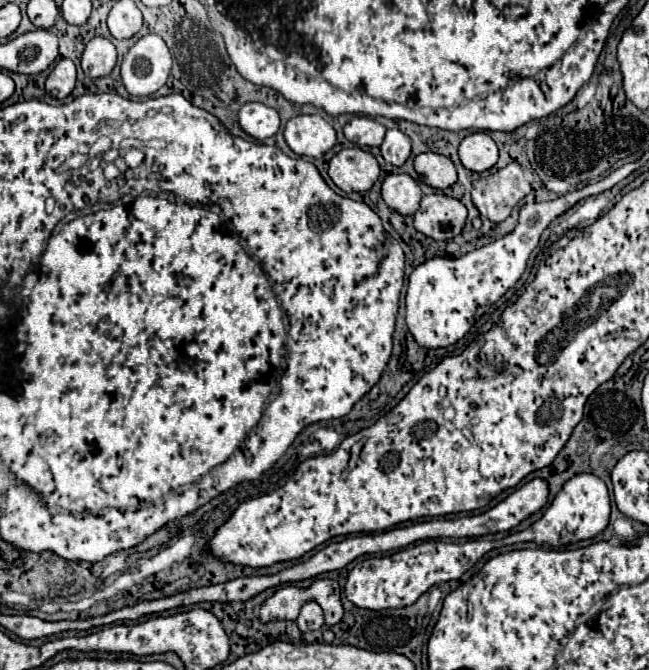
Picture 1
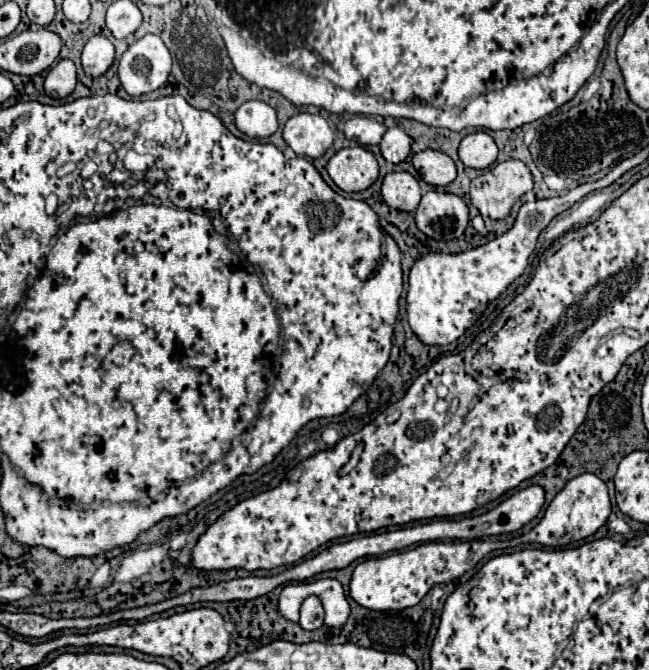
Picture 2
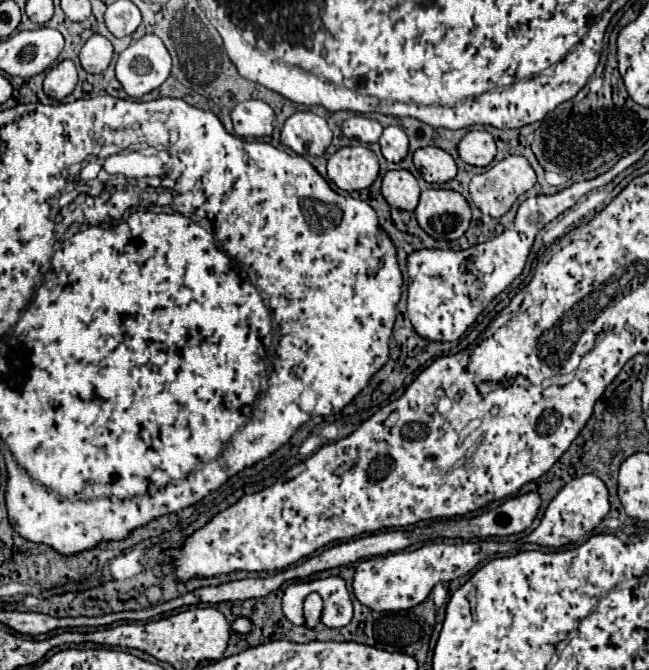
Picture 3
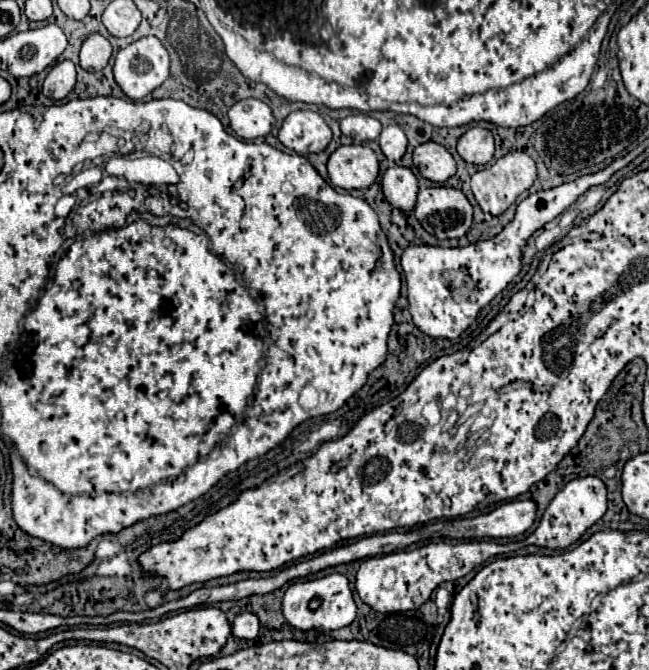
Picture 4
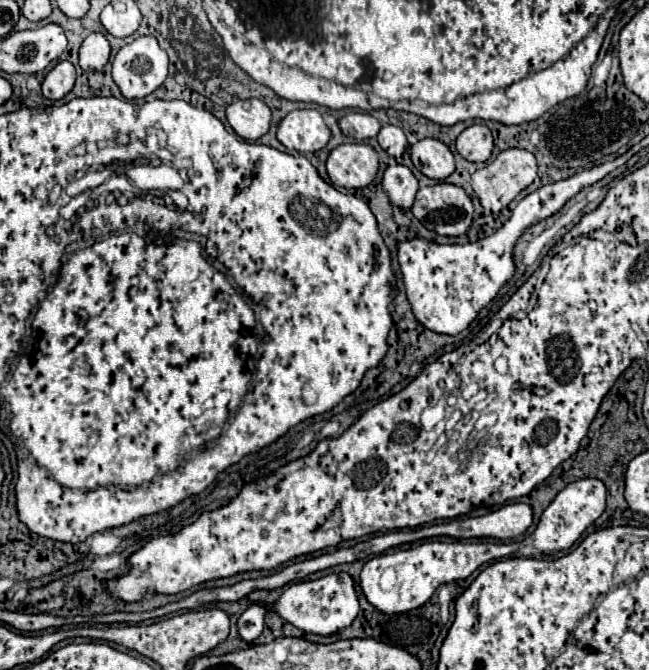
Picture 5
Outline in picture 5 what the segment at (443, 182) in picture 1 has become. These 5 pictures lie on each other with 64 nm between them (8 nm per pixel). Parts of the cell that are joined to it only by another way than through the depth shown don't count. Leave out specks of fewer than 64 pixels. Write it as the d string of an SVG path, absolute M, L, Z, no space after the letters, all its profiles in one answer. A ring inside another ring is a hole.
M424 138L410 148L414 166L432 180L444 180L454 172L454 156L446 144L436 138Z

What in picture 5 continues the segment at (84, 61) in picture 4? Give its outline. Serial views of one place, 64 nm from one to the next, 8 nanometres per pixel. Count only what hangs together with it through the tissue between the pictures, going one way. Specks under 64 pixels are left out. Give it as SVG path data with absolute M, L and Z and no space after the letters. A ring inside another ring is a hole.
M90 34L80 46L80 68L102 70L110 58L110 44L104 34Z

